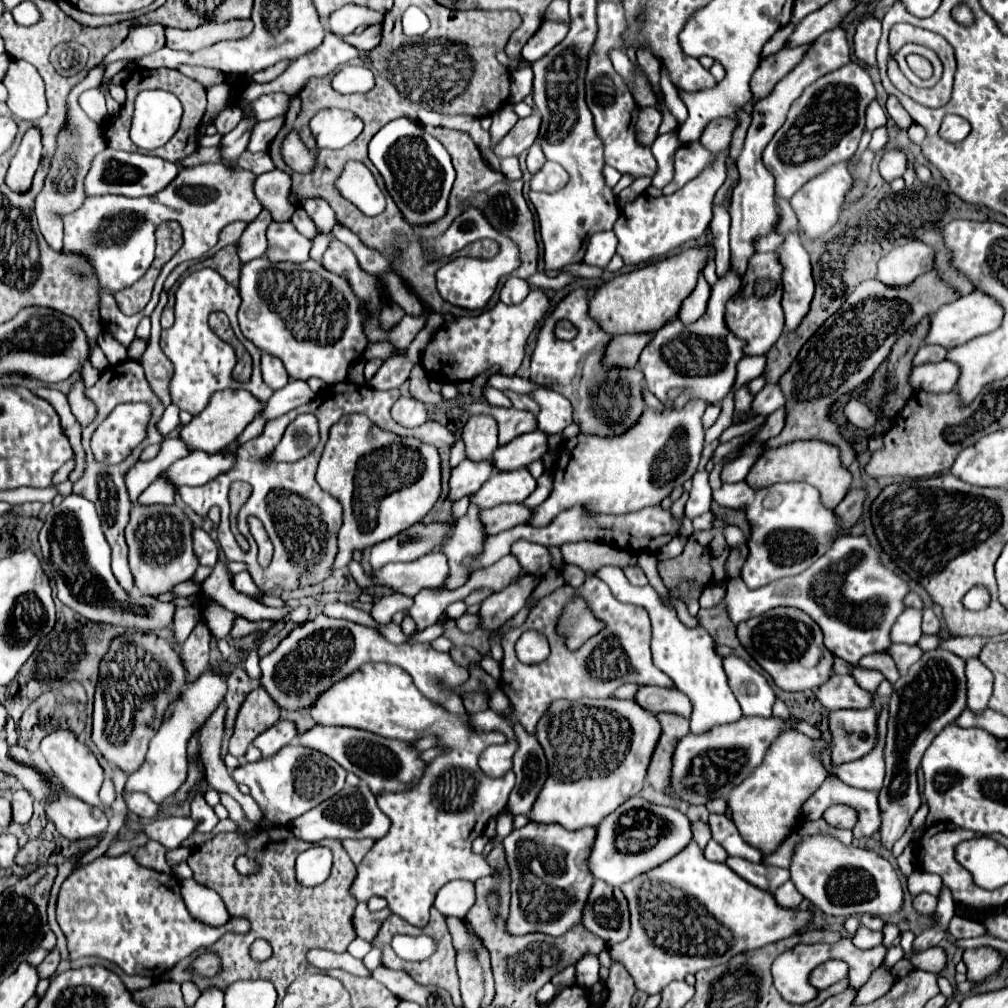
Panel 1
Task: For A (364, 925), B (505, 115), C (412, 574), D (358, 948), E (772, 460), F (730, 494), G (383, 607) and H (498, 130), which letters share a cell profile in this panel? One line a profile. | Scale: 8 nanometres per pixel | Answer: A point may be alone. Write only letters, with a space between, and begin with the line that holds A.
A
B H
C
D
E
F
G

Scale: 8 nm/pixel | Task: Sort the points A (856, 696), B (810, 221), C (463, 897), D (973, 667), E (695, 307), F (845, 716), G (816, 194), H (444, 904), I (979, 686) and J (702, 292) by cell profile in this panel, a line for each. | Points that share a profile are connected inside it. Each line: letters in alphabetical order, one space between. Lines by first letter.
A
B G
C H
D I
E J
F

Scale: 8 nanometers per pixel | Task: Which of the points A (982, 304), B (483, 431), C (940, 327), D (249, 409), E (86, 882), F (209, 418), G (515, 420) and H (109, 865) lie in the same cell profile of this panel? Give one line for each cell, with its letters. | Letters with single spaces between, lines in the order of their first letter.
A C
B
D F
E H
G

